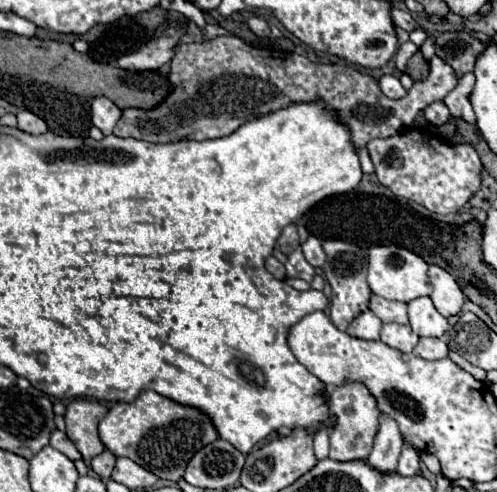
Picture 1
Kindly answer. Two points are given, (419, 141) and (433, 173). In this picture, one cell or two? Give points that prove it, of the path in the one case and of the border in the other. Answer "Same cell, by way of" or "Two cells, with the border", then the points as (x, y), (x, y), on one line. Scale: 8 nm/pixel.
Same cell, by way of (413, 156), (429, 169)

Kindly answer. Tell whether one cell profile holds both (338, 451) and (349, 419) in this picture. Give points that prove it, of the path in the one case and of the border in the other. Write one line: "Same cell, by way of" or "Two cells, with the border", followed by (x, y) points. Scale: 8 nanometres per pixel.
Same cell, by way of (350, 436)

